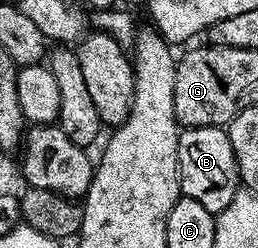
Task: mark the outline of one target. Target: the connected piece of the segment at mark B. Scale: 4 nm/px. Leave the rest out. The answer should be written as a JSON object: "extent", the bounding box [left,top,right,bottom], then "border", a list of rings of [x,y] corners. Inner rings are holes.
{"extent":[179,125,239,215],"border":[[[220,125],[181,129],[179,171],[182,194],[195,199],[195,203],[207,207],[207,211],[215,215],[222,213],[227,203],[231,203],[231,199],[235,199],[235,195],[239,192],[235,151],[231,151],[229,134]]]}

